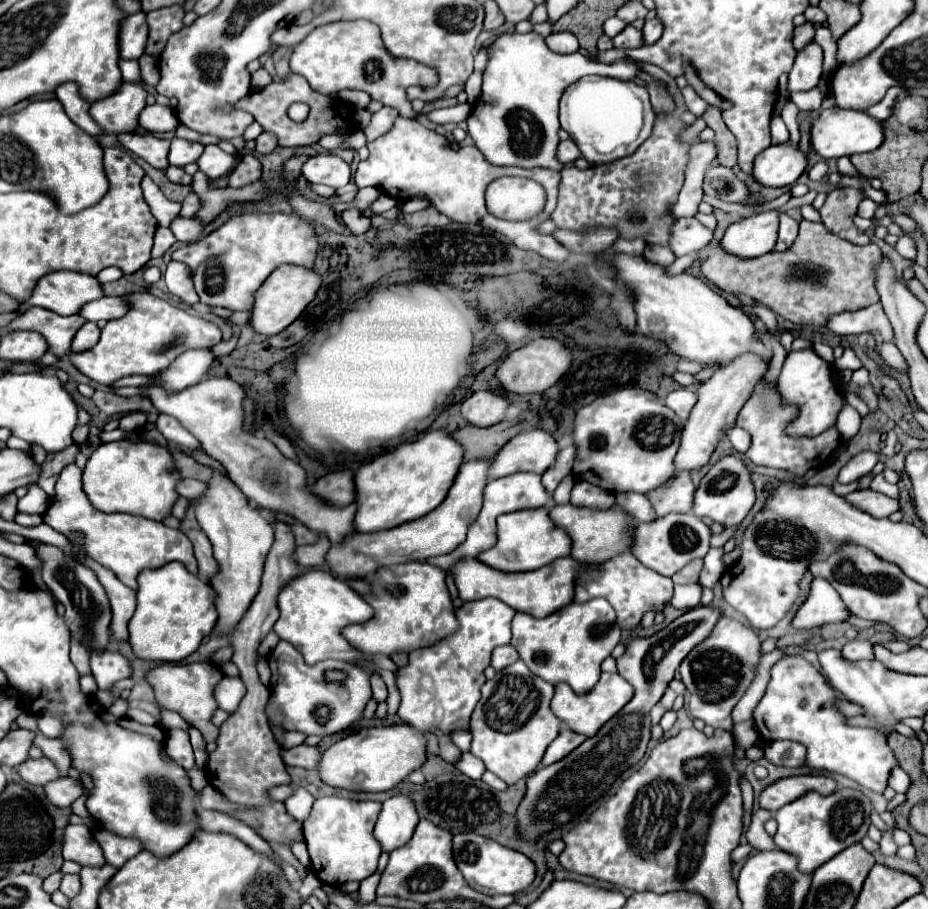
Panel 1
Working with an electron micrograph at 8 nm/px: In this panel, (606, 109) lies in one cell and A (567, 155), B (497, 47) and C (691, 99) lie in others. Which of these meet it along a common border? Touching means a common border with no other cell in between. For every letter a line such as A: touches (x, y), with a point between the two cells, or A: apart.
A: touches (576, 145)
B: touches (580, 78)
C: apart

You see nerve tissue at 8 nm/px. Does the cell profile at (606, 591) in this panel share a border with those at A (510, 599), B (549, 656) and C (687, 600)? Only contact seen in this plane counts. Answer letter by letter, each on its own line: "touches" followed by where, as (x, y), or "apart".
A: touches (575, 583)
B: touches (609, 604)
C: touches (672, 592)

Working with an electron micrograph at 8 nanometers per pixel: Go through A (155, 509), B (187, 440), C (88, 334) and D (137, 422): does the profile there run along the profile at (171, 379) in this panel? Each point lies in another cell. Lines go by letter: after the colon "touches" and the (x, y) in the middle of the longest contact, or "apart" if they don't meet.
A: apart
B: apart
C: apart
D: apart

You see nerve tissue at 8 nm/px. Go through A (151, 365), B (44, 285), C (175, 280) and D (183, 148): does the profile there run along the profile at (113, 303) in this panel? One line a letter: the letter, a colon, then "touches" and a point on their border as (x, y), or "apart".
A: touches (125, 313)
B: touches (89, 302)
C: apart
D: apart

